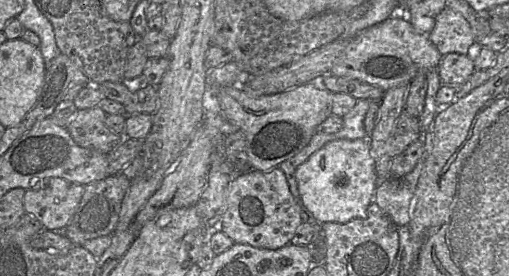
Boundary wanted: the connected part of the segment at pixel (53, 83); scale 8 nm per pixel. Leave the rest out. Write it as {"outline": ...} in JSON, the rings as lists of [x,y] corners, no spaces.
{"outline":[[[60,53],[51,61],[46,70],[43,87],[39,97],[21,122],[21,127],[31,129],[39,120],[52,117],[57,105],[64,100],[67,90],[71,86],[91,83],[83,72],[81,59],[77,55]]]}

